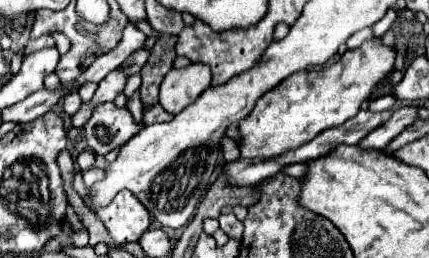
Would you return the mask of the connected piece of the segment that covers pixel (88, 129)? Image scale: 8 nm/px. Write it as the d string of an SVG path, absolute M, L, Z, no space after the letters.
M102 103L94 109L90 121L84 125L84 135L88 147L96 155L106 155L116 147L122 147L142 129L126 107L116 107L114 103Z

